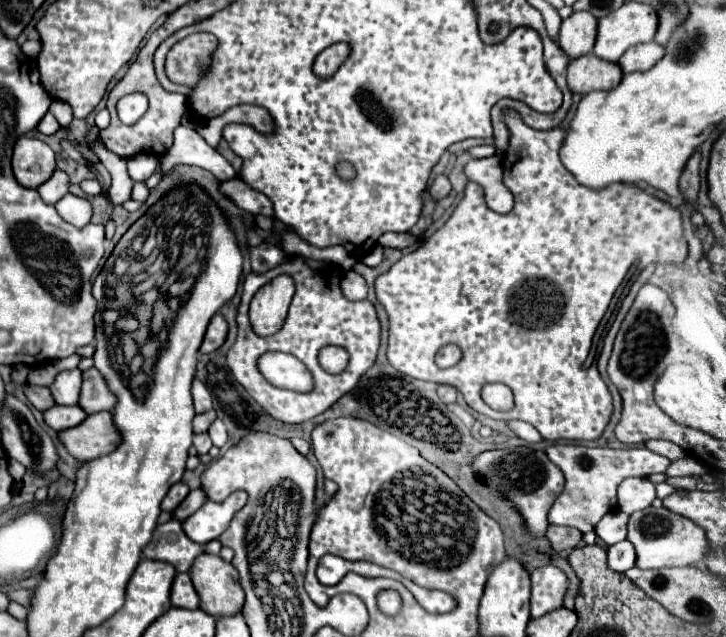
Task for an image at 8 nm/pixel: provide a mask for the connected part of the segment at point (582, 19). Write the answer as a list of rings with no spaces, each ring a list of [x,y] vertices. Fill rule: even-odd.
[[[573,12],[567,20],[563,20],[557,42],[569,58],[579,58],[593,50],[595,34],[597,18],[589,12]]]

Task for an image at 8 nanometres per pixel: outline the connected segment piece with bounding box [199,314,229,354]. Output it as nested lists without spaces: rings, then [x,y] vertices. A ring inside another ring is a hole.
[[[215,314],[209,322],[209,328],[207,328],[207,334],[203,338],[203,344],[199,348],[199,352],[203,354],[209,354],[213,350],[217,350],[225,338],[227,338],[227,332],[229,332],[229,326],[227,326],[227,320],[221,316],[221,314]]]

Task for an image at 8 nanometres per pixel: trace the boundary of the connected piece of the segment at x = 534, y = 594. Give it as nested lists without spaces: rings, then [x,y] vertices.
[[[543,566],[531,573],[531,616],[539,618],[563,604],[567,576],[555,566]]]

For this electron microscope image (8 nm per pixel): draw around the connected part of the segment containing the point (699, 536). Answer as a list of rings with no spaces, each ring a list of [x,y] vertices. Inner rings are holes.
[[[645,508],[645,510],[639,510],[635,514],[629,516],[629,534],[627,534],[627,540],[635,546],[635,552],[637,552],[637,562],[635,566],[637,568],[665,568],[665,566],[689,566],[691,562],[699,562],[705,552],[709,550],[709,544],[707,544],[707,538],[705,538],[705,532],[691,520],[679,516],[679,514],[673,514],[671,510],[667,508]]]

